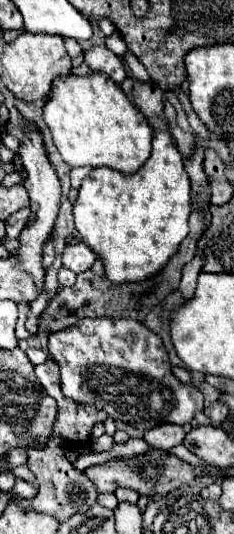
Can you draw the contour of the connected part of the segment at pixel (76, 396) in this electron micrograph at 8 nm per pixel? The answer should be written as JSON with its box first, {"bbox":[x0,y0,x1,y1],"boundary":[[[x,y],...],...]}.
{"bbox":[47,318,203,430],"boundary":[[[83,318],[69,330],[53,332],[47,352],[59,366],[61,390],[67,398],[83,406],[95,406],[113,420],[123,420],[139,430],[165,422],[185,426],[195,412],[203,410],[203,394],[173,376],[161,338],[139,322]]]}

